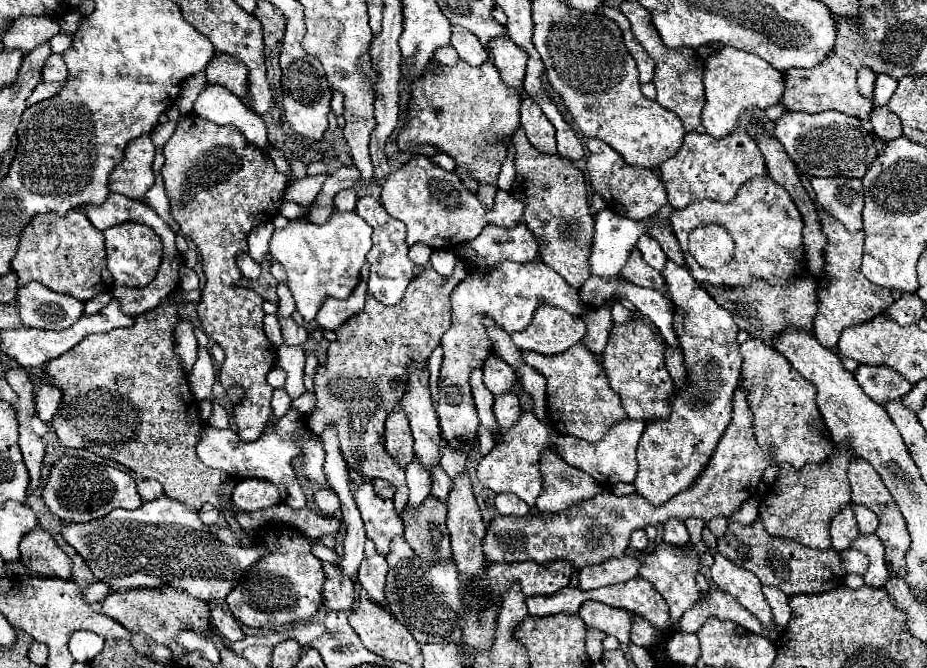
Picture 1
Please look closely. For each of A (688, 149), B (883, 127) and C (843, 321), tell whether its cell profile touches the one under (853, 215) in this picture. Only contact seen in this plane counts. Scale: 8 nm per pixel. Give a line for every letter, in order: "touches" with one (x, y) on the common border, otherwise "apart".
A: apart
B: apart
C: touches (838, 220)

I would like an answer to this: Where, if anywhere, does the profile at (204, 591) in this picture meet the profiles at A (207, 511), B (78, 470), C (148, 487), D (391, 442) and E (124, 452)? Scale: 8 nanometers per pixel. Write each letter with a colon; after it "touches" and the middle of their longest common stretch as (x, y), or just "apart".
A: touches (202, 521)
B: touches (104, 515)
C: touches (154, 499)
D: apart
E: touches (180, 502)

